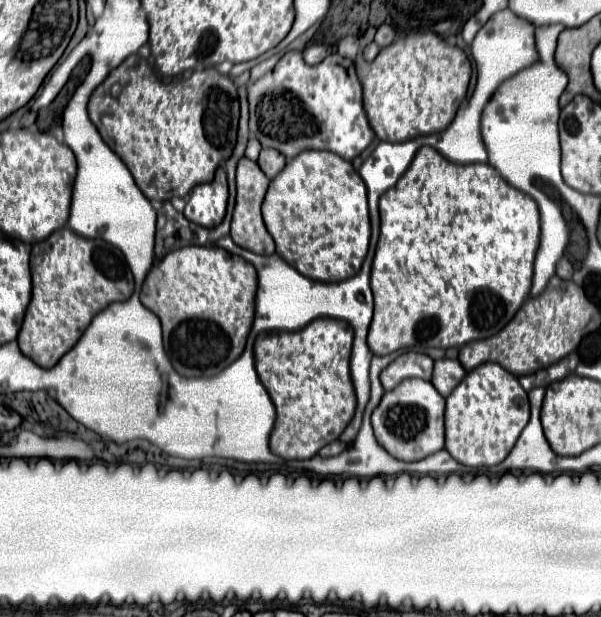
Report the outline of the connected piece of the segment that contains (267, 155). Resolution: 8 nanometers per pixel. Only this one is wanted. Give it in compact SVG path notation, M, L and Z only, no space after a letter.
M262 148L258 164L260 164L262 172L272 180L286 166L286 158L278 150L274 150L274 148Z

